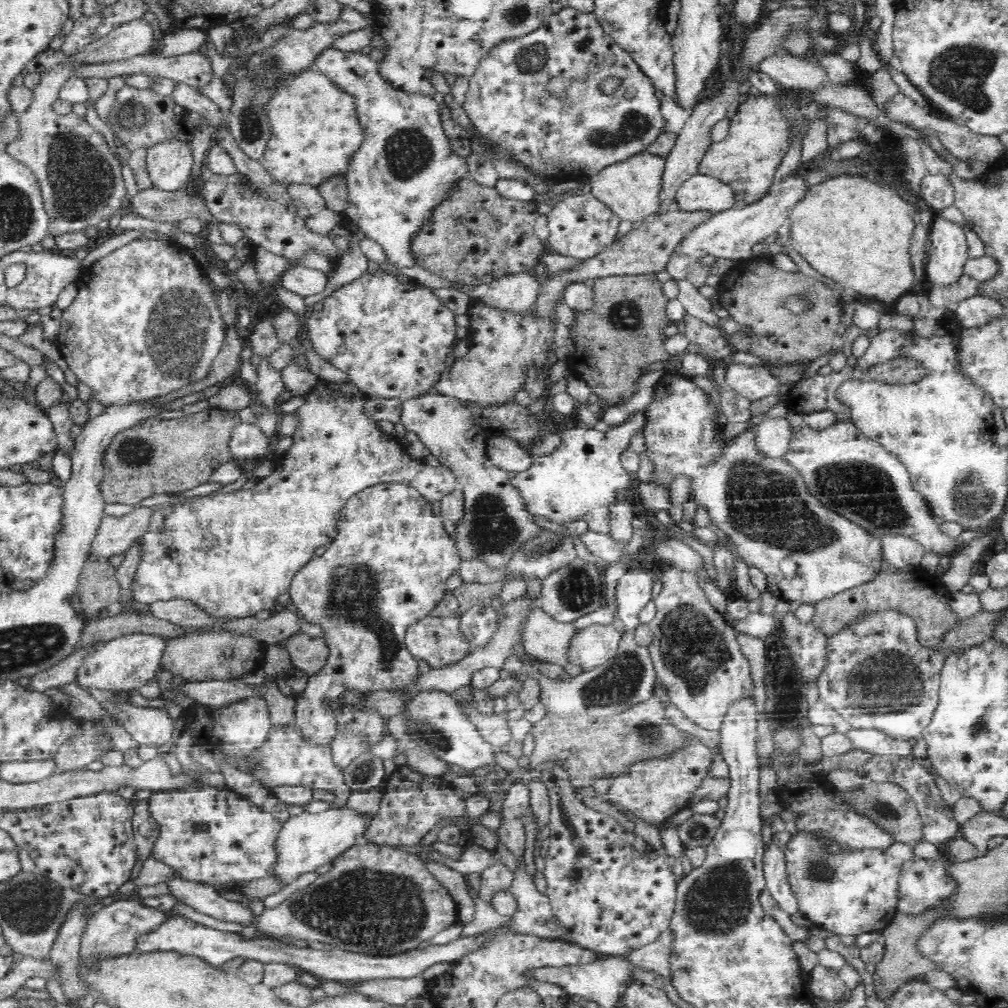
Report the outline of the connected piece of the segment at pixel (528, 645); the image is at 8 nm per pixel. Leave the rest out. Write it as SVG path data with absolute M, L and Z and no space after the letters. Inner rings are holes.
M539 606L524 623L522 640L525 651L538 664L566 666L570 641L576 633L573 622L558 622Z

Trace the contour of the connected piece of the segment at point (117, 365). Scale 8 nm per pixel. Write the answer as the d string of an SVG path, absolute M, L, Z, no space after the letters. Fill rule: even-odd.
M145 236L143 239L137 239L115 249L93 265L90 265L82 271L75 284L78 293L73 303L62 312L60 334L58 334L56 346L59 348L66 363L68 363L70 371L76 375L80 383L84 383L92 389L92 396L94 396L96 401L106 407L139 402L143 399L152 399L177 392L180 388L185 388L188 384L193 384L197 382L196 380L202 380L202 378L208 376L214 360L222 351L222 346L226 339L225 329L227 325L215 301L212 282L207 279L205 272L200 270L200 266L197 266L190 249L186 249L179 244L158 241L158 239L154 239L154 236Z

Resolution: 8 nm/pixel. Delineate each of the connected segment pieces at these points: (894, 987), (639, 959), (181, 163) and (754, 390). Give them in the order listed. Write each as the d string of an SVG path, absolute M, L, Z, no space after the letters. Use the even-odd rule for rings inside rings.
M930 909L922 917L903 916L902 913L896 912L894 918L890 920L890 924L884 928L882 938L885 942L885 952L882 960L876 964L876 970L873 974L878 1001L891 997L901 986L911 982L916 976L927 974L936 969L936 965L932 961L920 958L919 954L916 954L915 940L922 934L927 923L936 920L938 916L938 912L934 912L934 909Z
M670 929L664 930L655 942L646 944L642 948L632 950L626 959L634 966L638 966L639 970L653 970L656 974L660 974L665 978L665 991L669 998L678 1005L684 1002L677 994L677 990L671 984L671 964L670 956L673 952L674 938Z
M178 140L147 149L146 170L152 187L162 191L185 189L192 172L192 151Z
M728 363L725 383L739 396L750 401L760 400L770 395L780 396L789 388L788 383L772 375L768 368L758 365Z

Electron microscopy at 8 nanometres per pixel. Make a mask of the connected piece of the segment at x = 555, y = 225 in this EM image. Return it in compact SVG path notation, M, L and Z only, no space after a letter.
M588 193L570 196L558 201L547 216L547 220L549 227L548 244L558 254L586 260L602 250L606 250L614 242L621 218L616 216L606 203L600 202L596 196Z

